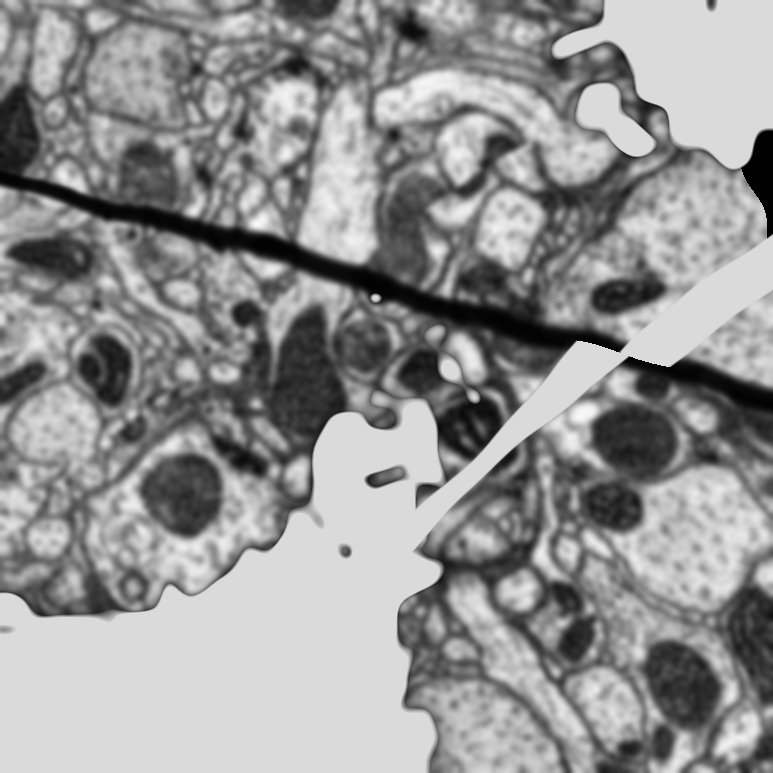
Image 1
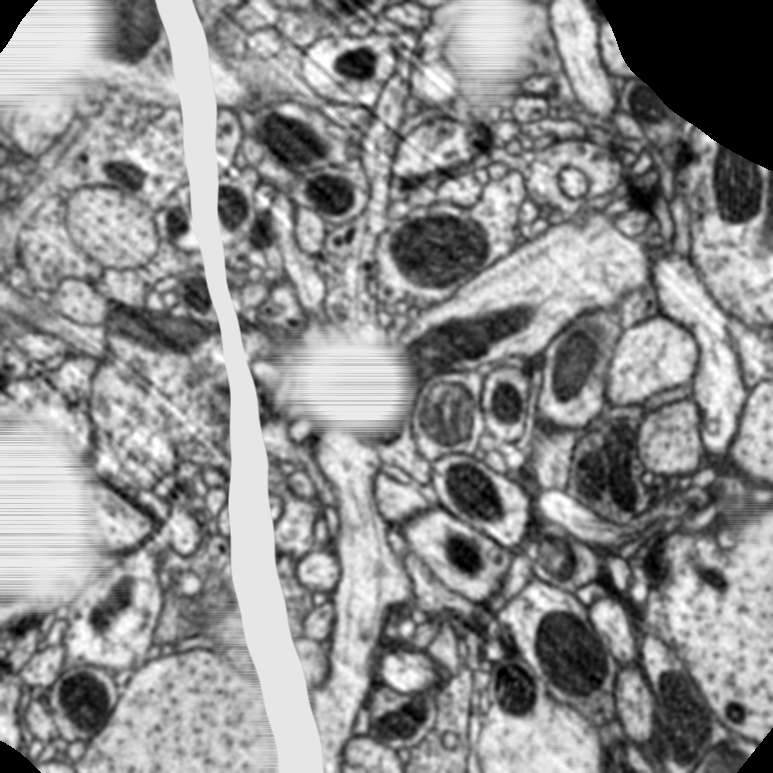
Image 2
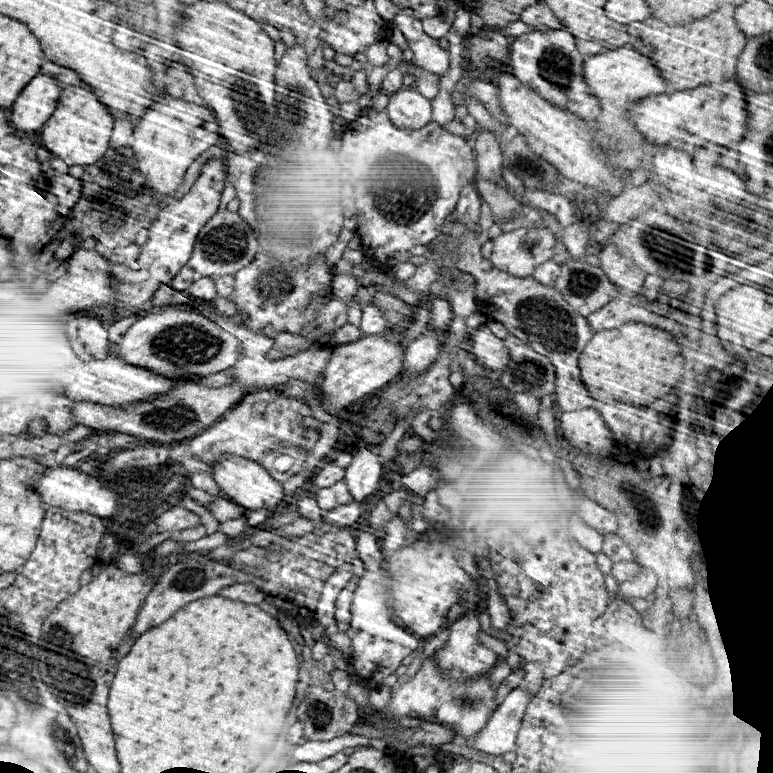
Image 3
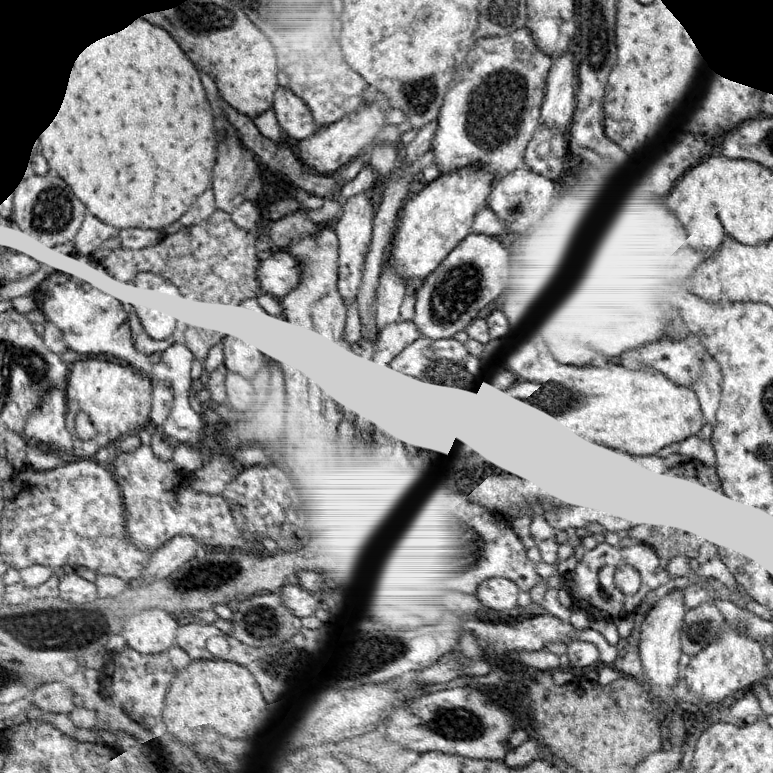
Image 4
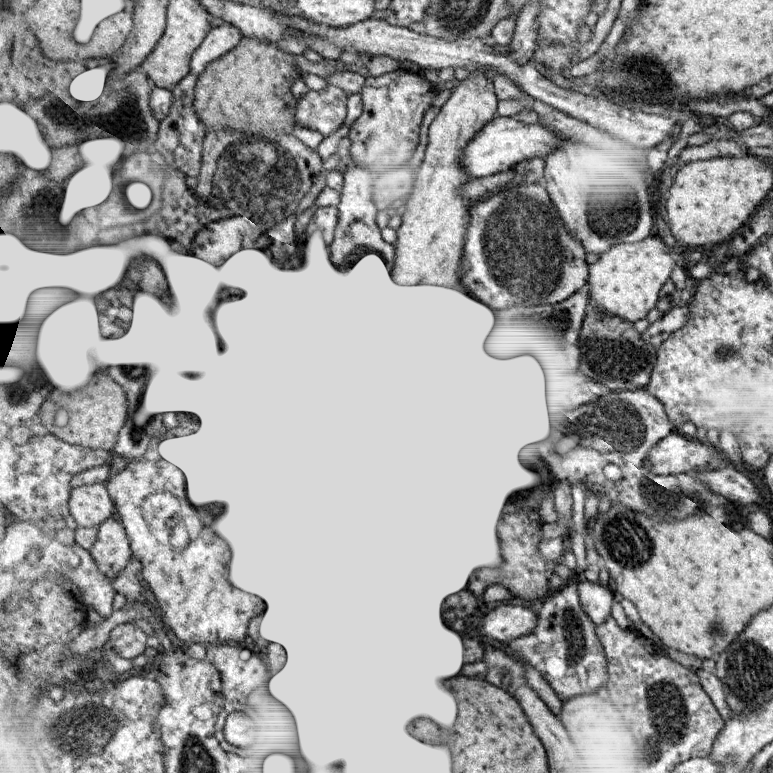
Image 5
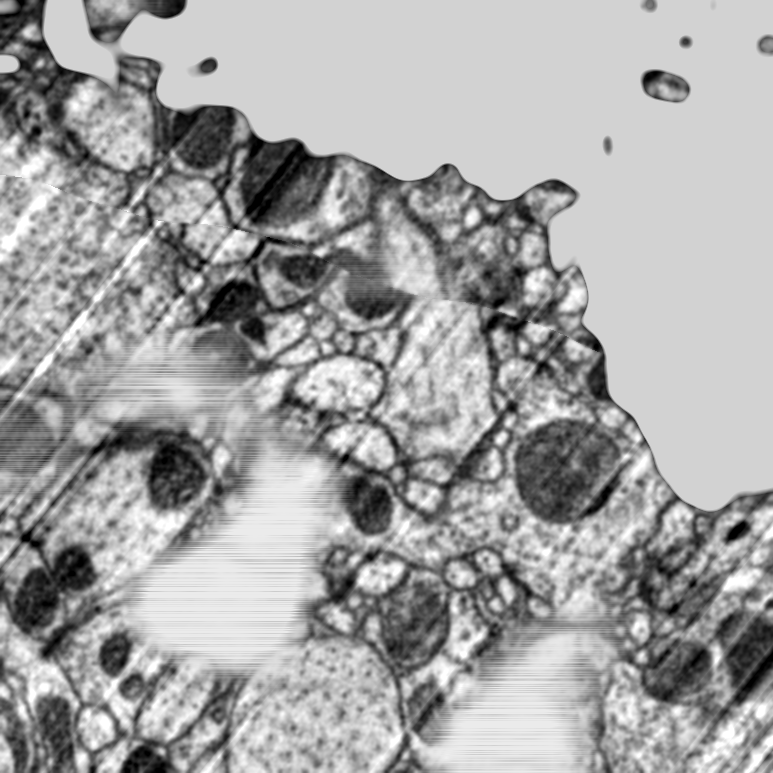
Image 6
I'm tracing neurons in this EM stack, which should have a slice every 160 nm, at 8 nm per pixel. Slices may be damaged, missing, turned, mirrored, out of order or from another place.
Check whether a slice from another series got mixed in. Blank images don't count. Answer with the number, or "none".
none

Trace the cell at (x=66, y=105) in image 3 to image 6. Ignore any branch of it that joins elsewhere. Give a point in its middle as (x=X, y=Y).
(x=188, y=215)

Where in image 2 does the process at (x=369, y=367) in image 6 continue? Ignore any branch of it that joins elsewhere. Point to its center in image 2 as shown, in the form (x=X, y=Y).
(x=499, y=509)

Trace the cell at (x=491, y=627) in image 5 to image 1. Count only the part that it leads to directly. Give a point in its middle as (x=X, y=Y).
(x=520, y=590)

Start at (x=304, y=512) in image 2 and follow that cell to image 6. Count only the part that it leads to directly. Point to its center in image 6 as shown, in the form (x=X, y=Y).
(x=584, y=497)

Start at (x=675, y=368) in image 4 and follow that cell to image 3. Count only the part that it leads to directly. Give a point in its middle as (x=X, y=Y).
(x=179, y=85)

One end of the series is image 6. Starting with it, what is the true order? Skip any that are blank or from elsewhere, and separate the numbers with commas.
6, 5, 1, 2, 4, 3

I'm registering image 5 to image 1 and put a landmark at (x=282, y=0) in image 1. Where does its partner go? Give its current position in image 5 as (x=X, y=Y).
(x=409, y=16)

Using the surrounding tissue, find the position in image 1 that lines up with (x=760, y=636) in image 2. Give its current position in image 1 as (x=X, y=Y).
(x=748, y=333)

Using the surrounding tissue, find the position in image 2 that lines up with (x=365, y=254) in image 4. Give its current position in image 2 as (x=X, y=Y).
(x=420, y=565)

